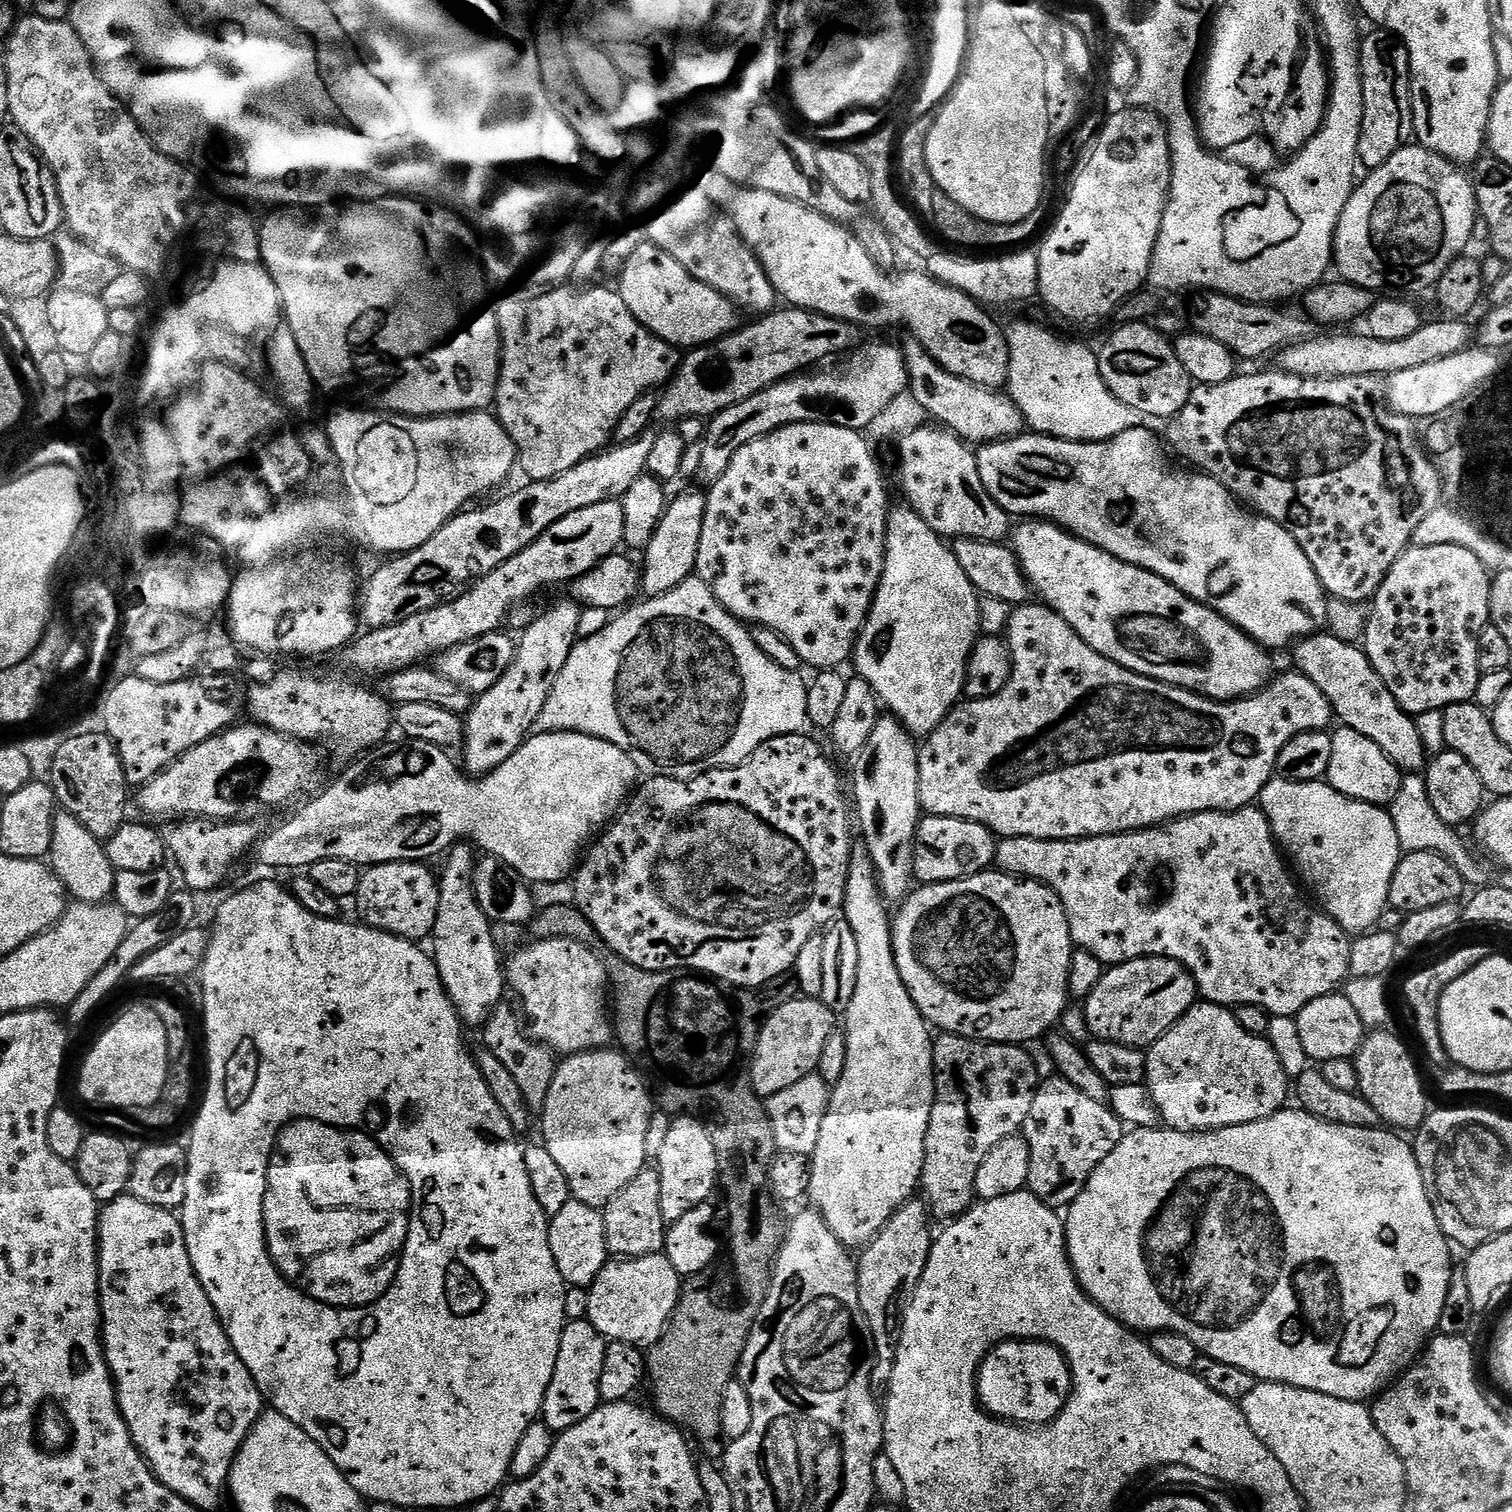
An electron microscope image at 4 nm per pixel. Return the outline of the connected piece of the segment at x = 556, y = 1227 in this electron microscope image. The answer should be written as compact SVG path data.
M575 1198L566 1202L565 1208L559 1214L550 1217L548 1241L550 1254L554 1254L554 1262L558 1262L558 1270L562 1274L565 1285L573 1288L591 1288L610 1259L606 1246L603 1211L583 1204L581 1200Z

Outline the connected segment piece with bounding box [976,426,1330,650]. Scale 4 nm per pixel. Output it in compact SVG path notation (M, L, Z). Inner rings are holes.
M1141 426L1126 430L1109 440L1096 440L1093 444L1083 444L1081 440L1060 440L1057 436L1049 436L1045 440L1045 437L1039 434L1021 434L1012 439L998 440L995 443L981 443L976 452L976 461L978 462L978 474L982 478L982 486L986 486L990 498L994 498L994 502L998 502L998 506L1002 506L1005 512L1013 517L1039 518L1044 522L1058 524L1065 532L1071 532L1073 536L1085 540L1095 548L1106 550L1114 558L1158 574L1166 582L1170 582L1178 590L1186 593L1191 600L1196 600L1200 604L1212 608L1219 616L1226 617L1235 628L1242 629L1251 640L1263 644L1269 650L1284 648L1287 644L1292 646L1308 636L1323 633L1328 624L1330 600L1324 587L1320 584L1320 579L1316 576L1310 558L1306 558L1306 554L1298 546L1296 539L1278 522L1267 520L1265 516L1259 515L1241 504L1228 491L1228 488L1218 483L1213 476L1206 476L1199 470L1183 472L1182 469L1168 464L1164 452L1166 453L1166 448L1161 437L1159 440L1148 429L1148 426Z

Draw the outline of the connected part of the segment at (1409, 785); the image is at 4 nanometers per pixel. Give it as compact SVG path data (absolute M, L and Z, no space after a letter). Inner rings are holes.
M1408 774L1401 779L1400 789L1390 805L1390 815L1394 822L1394 831L1398 834L1401 853L1414 851L1432 851L1441 855L1451 866L1457 868L1458 873L1464 879L1465 885L1473 889L1485 888L1493 883L1494 876L1491 876L1482 865L1476 861L1476 856L1464 845L1464 840L1459 835L1457 829L1450 827L1442 818L1438 818L1438 813L1434 811L1434 806L1430 802L1430 794L1426 794L1426 782L1423 775Z

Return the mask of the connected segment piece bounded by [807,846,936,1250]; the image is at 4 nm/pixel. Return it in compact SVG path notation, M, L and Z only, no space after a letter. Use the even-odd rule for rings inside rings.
M856 846L852 849L850 866L846 874L846 894L844 895L843 923L854 930L854 939L858 945L858 982L854 982L854 998L850 998L850 1006L842 1013L842 1033L846 1042L846 1064L842 1072L842 1078L831 1089L828 1098L828 1112L822 1118L822 1130L818 1133L818 1146L814 1146L810 1157L812 1177L808 1187L807 1199L812 1200L811 1207L819 1211L820 1216L834 1230L834 1234L843 1242L849 1250L863 1249L874 1237L890 1222L893 1214L902 1205L913 1199L920 1188L920 1175L924 1172L924 1147L926 1146L926 1130L932 1113L932 1103L936 1093L936 1071L932 1065L933 1033L926 1023L924 1016L918 1010L918 1006L910 998L906 986L902 982L902 974L898 974L898 962L894 958L894 946L892 945L892 926L890 923L890 908L880 890L880 880L876 877L876 867L870 858L868 849Z

